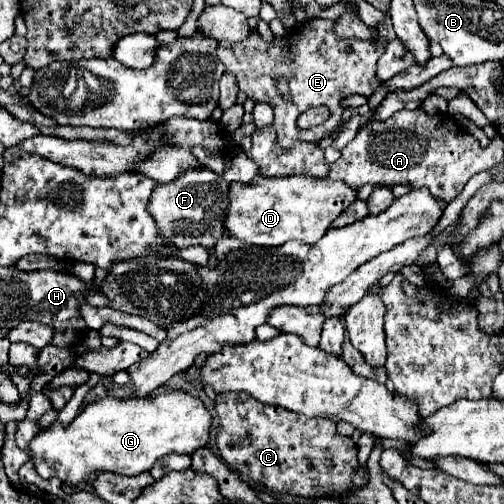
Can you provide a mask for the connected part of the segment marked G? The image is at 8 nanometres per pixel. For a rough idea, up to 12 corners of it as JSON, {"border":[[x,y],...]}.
{"border":[[187,392],[113,398],[31,442],[37,472],[69,486],[149,472],[209,440]]}

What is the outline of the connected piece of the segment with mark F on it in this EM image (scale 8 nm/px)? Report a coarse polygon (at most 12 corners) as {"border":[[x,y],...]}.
{"border":[[205,166],[159,184],[149,214],[179,248],[211,250],[227,182]]}

